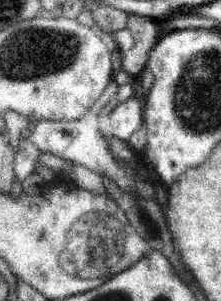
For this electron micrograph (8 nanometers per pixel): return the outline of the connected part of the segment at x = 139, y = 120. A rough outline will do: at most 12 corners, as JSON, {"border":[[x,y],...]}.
{"border":[[134,96],[109,115],[113,136],[129,141],[144,122],[143,102]]}

